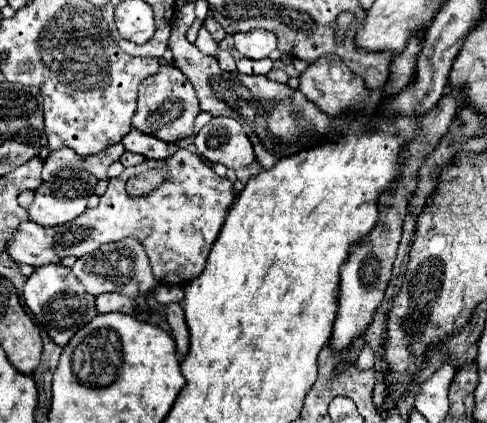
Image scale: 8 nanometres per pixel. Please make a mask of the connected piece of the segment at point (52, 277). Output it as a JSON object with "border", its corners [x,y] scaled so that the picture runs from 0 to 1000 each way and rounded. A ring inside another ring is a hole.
{"border":[[[99,624],[99,629],[74,634],[70,648],[49,671],[49,709],[53,709],[53,723],[66,733],[66,742],[74,747],[78,766],[127,823],[177,761],[185,761],[201,742],[193,700],[185,700],[168,681],[168,671],[156,662],[148,638],[127,624]],[[160,757],[168,757],[168,761],[160,761]]]}

